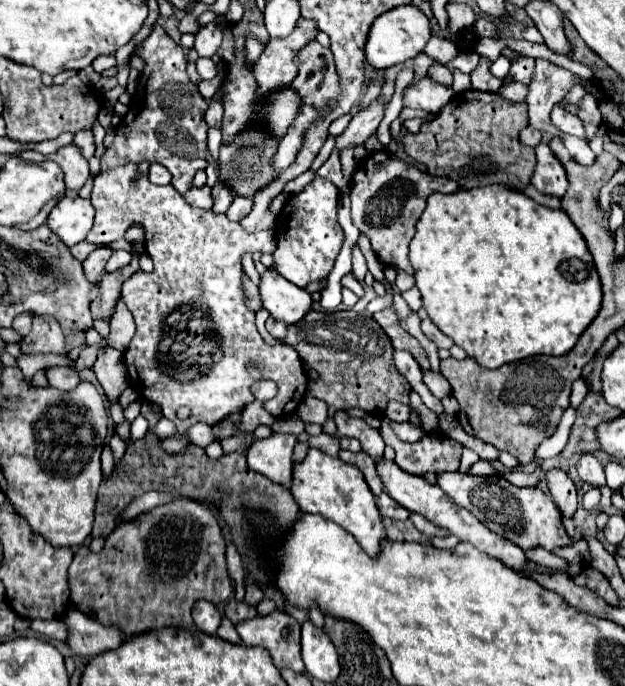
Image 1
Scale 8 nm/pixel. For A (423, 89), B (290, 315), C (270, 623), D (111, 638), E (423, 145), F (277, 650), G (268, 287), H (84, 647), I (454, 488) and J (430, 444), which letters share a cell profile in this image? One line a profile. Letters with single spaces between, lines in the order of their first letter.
A
B G
C F
D H
E
I
J

